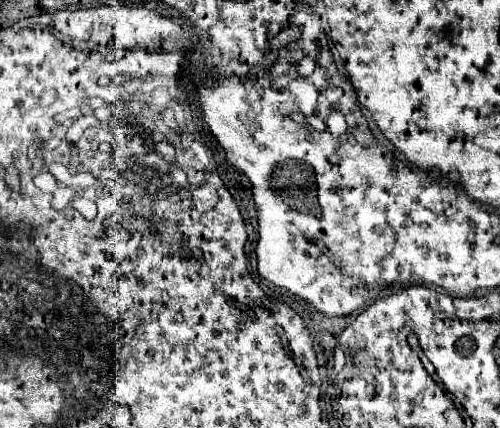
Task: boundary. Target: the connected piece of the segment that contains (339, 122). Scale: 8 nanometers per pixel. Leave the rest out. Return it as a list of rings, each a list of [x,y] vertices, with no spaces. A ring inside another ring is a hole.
[[[332,110],[326,121],[328,130],[336,137],[340,137],[347,129],[344,115],[336,110]]]

